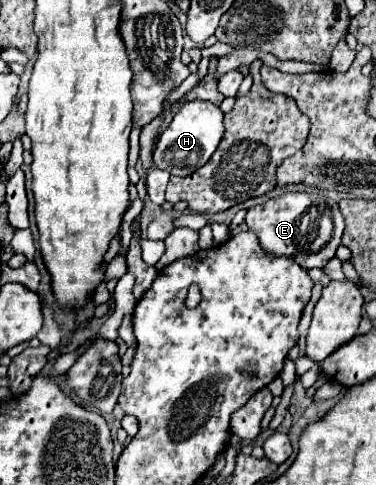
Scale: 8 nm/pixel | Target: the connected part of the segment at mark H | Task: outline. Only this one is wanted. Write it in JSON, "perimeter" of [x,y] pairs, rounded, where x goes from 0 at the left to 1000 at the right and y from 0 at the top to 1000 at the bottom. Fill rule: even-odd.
{"perimeter":[[[495,208],[479,229],[463,237],[452,262],[431,274],[420,291],[420,307],[410,311],[410,336],[447,353],[452,361],[479,361],[495,365],[500,357],[516,357],[527,344],[548,340],[548,332],[564,324],[574,311],[590,278],[596,278],[596,233],[585,221],[574,221],[559,208]]]}

